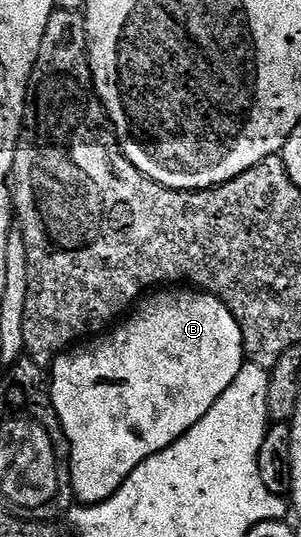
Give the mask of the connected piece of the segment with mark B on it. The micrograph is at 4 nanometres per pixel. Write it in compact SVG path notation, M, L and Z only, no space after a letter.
M164 288L159 292L149 293L139 303L135 313L125 317L115 329L105 333L99 340L89 341L88 344L89 346L85 350L80 350L77 354L72 354L73 352L57 354L50 367L52 403L58 412L58 420L62 424L68 447L72 453L70 490L73 490L80 497L77 499L84 504L104 502L110 496L114 496L114 492L118 492L118 488L122 488L126 476L130 476L130 472L134 472L134 468L138 468L138 464L142 464L150 456L170 448L170 444L174 444L187 430L194 428L194 424L198 424L210 412L215 401L226 392L226 388L230 384L234 383L234 378L238 376L239 370L246 363L240 325L238 320L234 320L230 308L226 308L226 304L222 304L222 300L218 300L214 295L203 293L195 288Z

